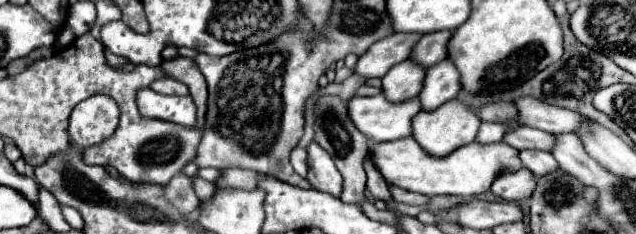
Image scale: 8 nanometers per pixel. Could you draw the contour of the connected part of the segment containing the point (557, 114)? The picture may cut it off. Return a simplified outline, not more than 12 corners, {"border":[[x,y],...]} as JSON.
{"border":[[542,100],[516,102],[522,124],[550,134],[578,132],[580,112]]}

